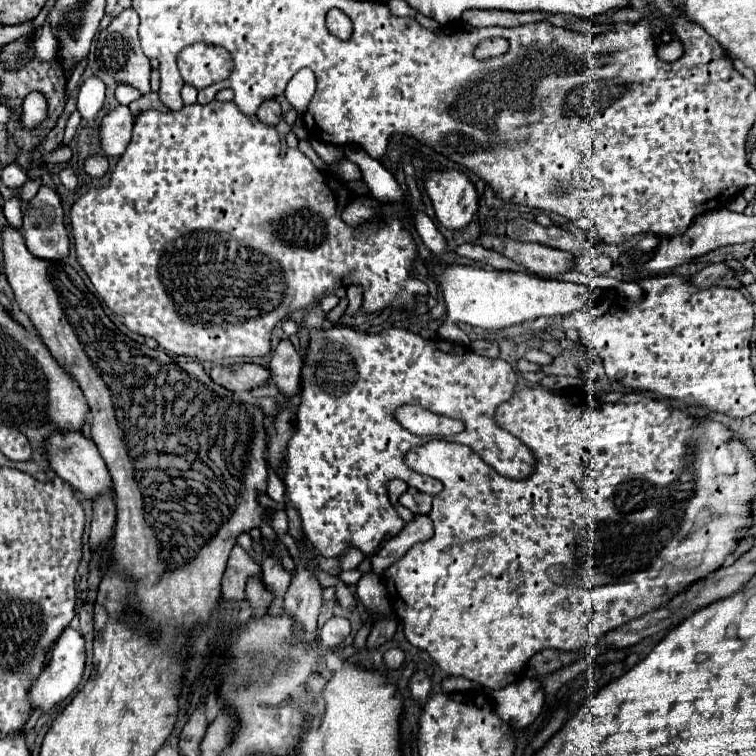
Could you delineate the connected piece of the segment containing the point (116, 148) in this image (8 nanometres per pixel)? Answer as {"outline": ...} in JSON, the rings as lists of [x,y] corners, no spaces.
{"outline":[[[116,107],[100,123],[100,147],[110,157],[120,157],[132,137],[134,115],[128,107]]]}

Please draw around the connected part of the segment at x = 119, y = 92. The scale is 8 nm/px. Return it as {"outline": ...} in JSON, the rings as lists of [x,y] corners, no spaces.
{"outline":[[[118,83],[118,87],[116,87],[116,99],[120,101],[120,105],[130,105],[138,97],[140,97],[138,89],[134,89],[134,87],[126,85],[126,83]]]}

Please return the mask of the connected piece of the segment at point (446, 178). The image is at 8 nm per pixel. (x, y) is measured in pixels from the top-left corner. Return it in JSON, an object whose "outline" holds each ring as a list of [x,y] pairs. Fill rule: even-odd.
{"outline":[[[436,171],[426,177],[436,219],[450,231],[466,229],[479,209],[479,197],[468,177],[460,171]]]}

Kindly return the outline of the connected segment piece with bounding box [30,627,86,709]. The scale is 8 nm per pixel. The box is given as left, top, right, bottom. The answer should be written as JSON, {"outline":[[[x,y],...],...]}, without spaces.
{"outline":[[[68,627],[60,639],[56,641],[54,649],[52,649],[52,659],[46,665],[46,669],[42,671],[42,675],[34,681],[32,689],[30,689],[30,701],[34,707],[38,709],[52,709],[56,703],[60,703],[62,699],[66,699],[82,681],[84,675],[84,667],[86,667],[86,651],[84,651],[84,637],[80,631]]]}

